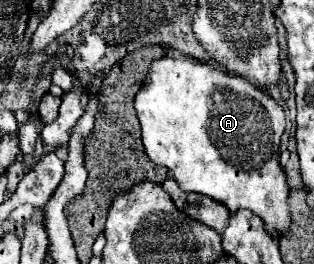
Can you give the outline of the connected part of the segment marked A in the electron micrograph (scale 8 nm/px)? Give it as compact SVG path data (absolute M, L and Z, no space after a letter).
M166 56L150 66L146 82L136 94L136 112L148 158L158 166L166 166L182 190L206 194L224 204L232 214L242 208L252 210L264 220L264 228L272 236L286 236L290 232L290 188L280 166L284 110L272 96L240 76L228 76L212 64Z

